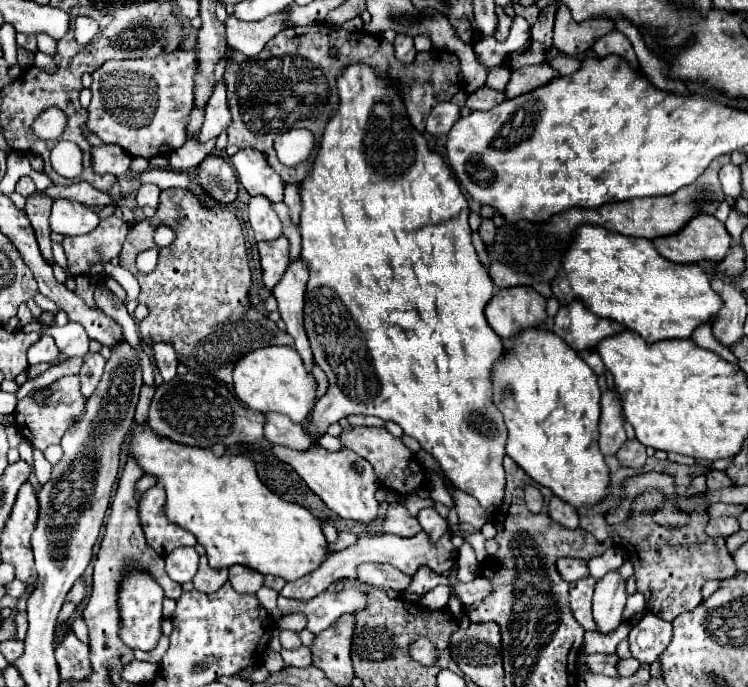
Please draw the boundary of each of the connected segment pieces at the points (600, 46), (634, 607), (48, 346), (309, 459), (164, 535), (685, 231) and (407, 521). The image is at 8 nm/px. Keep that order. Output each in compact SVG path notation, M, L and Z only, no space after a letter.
M612 30L610 34L598 38L592 46L592 50L596 52L596 56L608 56L608 54L618 54L622 58L626 58L628 62L632 62L634 66L638 66L638 58L634 54L634 48L630 44L630 40L618 32L618 30Z
M640 592L628 596L628 604L624 608L624 616L622 616L622 624L624 622L632 622L636 614L642 614L644 612L644 596Z
M42 336L30 350L28 350L28 362L30 364L38 364L38 362L46 362L46 364L52 364L54 360L58 358L58 366L68 362L68 358L62 358L60 356L60 350L54 342L52 336Z
M274 444L272 454L276 458L280 458L282 462L290 464L298 472L298 476L308 484L308 488L312 492L316 492L320 496L320 500L340 518L370 522L378 516L380 504L374 498L374 492L378 490L378 482L376 482L372 464L368 464L364 458L360 458L350 448L330 452L330 450L322 448L320 444L312 444L308 450L290 450L290 448Z
M160 486L146 490L138 502L138 516L148 546L154 548L160 556L170 554L178 546L194 546L196 538L190 532L180 530L176 524L168 522L168 518L164 518L162 506L164 490L160 490Z
M698 214L690 218L682 230L670 236L660 236L652 240L654 248L660 252L660 256L672 260L672 262L704 262L704 260L724 260L730 252L732 238L726 232L726 226L712 214Z
M390 504L386 510L386 516L382 520L382 530L384 534L394 534L394 536L402 536L402 538L410 538L414 534L418 534L422 528L416 522L414 516L410 516L406 512L406 508L402 504Z

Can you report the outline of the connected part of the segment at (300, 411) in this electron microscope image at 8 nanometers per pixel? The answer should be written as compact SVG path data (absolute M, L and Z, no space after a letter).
M268 346L254 350L252 354L246 354L244 358L240 358L240 362L236 362L234 392L252 410L278 412L288 416L294 424L300 424L312 410L318 382L304 368L302 358L292 346Z

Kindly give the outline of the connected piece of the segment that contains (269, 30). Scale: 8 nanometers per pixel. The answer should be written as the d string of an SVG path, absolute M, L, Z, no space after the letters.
M278 12L258 22L238 20L234 14L228 14L226 20L226 40L228 46L240 50L246 56L256 56L264 44L276 36L286 26L286 14Z

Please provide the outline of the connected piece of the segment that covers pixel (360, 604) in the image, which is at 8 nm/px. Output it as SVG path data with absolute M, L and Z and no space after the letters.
M346 588L342 592L322 592L312 600L294 600L278 596L278 610L282 614L304 612L308 620L308 630L320 634L332 622L336 622L342 614L350 614L354 610L362 610L366 606L366 592L358 588Z

